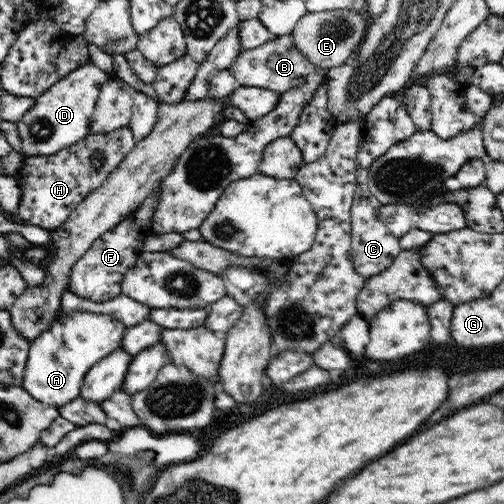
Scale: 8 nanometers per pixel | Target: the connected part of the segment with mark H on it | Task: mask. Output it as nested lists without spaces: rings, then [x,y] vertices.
[[[126,127],[104,134],[89,133],[77,144],[57,154],[25,156],[20,170],[14,176],[21,188],[20,206],[14,217],[50,232],[60,228],[73,214],[73,209],[94,189],[98,189],[136,146],[130,127]]]

